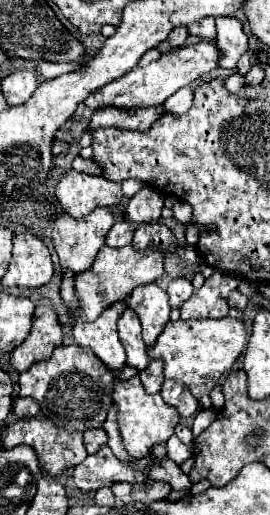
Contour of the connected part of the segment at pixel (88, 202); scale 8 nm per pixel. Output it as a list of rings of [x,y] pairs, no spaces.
[[[69,170],[57,184],[57,198],[65,212],[83,218],[97,206],[115,206],[121,202],[121,184],[109,182],[103,176],[89,176]]]

